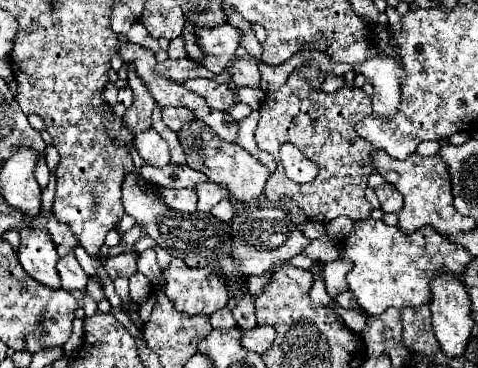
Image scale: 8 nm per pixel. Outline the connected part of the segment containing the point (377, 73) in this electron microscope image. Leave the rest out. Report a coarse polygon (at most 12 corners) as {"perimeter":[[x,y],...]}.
{"perimeter":[[392,57],[354,65],[372,79],[372,115],[390,121],[404,67]]}

